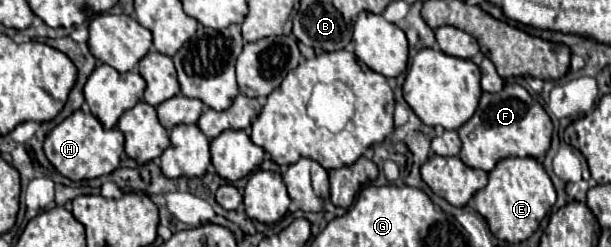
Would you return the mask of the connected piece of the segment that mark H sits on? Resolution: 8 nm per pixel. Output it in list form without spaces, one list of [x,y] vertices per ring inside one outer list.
[[[75,111],[47,135],[43,149],[47,159],[61,175],[65,175],[71,181],[83,181],[83,179],[109,175],[111,171],[115,171],[121,163],[123,143],[125,143],[125,137],[117,127],[103,129],[99,119],[93,117],[91,113]]]

